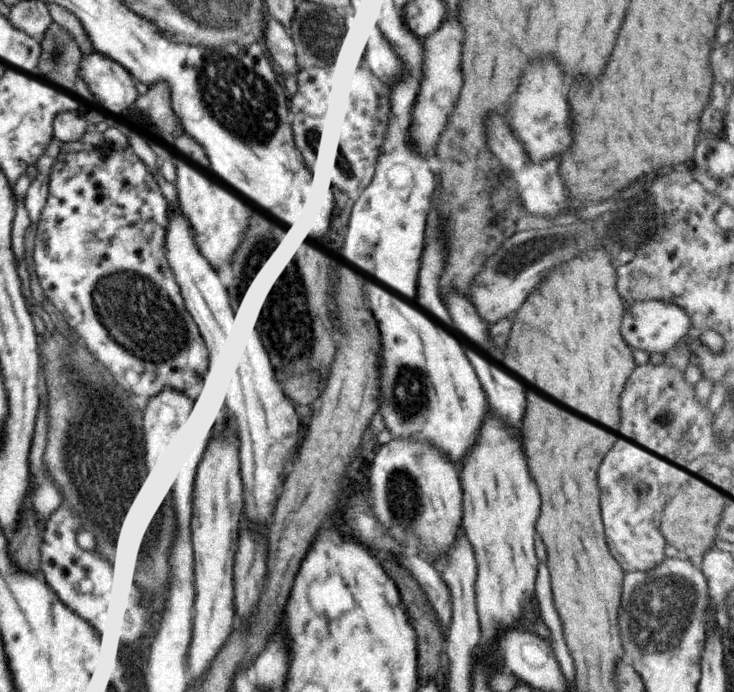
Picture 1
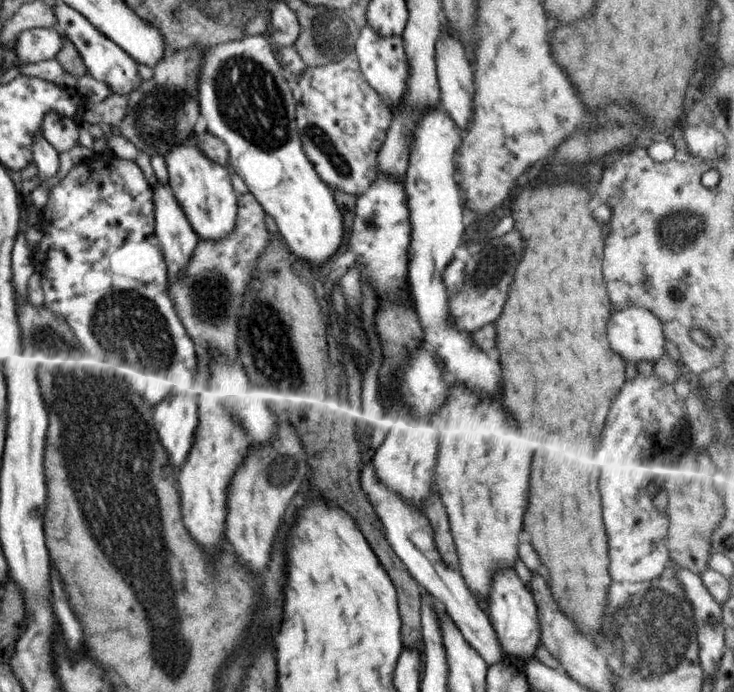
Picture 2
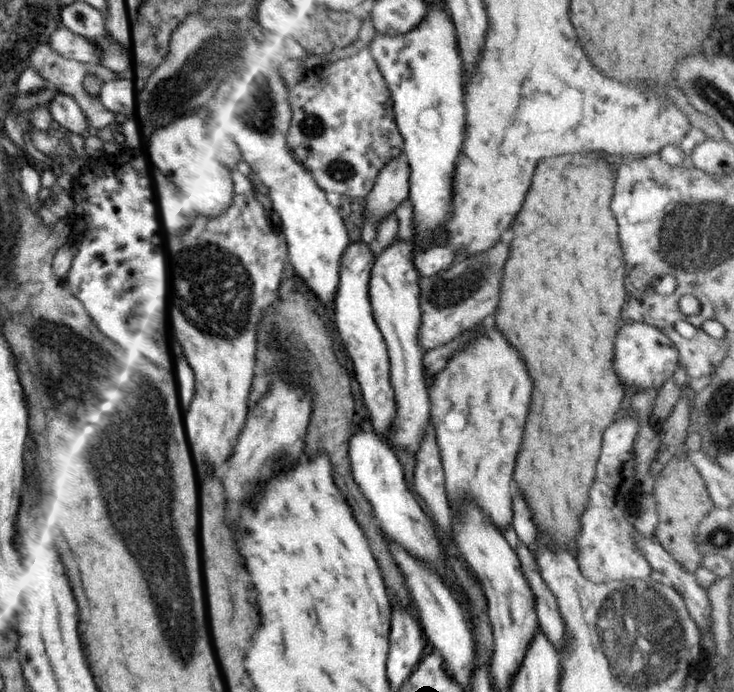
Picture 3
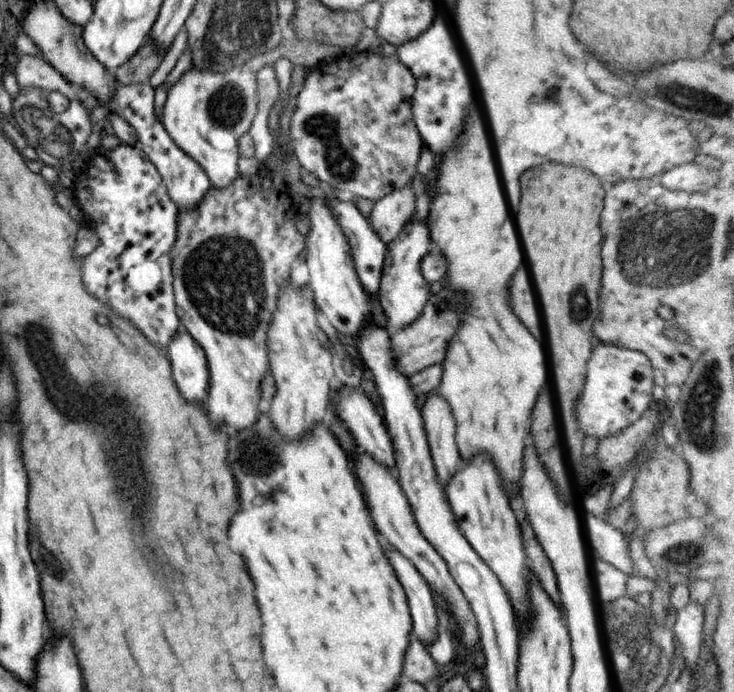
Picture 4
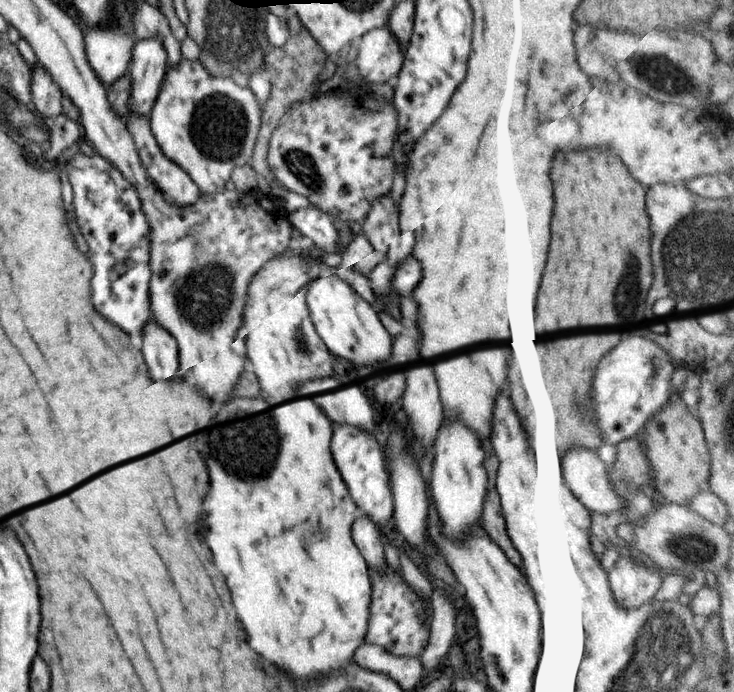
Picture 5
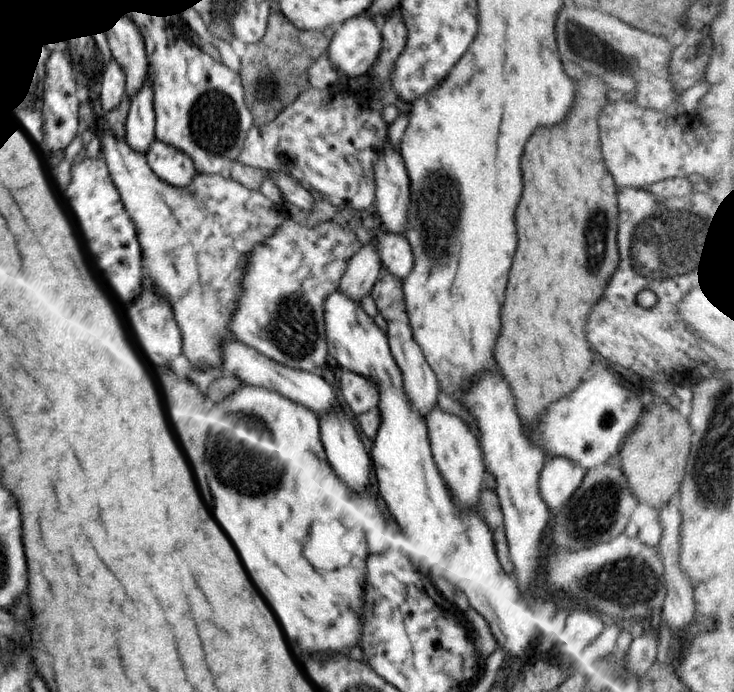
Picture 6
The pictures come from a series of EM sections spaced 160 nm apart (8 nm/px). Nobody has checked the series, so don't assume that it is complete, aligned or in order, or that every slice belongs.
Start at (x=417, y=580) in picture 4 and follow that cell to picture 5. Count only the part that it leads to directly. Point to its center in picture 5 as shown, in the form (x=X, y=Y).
(x=368, y=535)

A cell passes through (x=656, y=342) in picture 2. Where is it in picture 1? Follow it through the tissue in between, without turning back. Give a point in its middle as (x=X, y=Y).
(x=659, y=328)

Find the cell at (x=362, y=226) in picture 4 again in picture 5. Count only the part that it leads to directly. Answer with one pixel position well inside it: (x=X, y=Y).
(x=312, y=222)

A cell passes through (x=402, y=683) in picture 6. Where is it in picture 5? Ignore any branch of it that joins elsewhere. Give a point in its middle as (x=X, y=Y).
(x=397, y=620)

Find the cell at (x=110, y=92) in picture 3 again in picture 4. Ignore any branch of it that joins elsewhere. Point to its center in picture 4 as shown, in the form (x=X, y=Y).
(x=188, y=185)

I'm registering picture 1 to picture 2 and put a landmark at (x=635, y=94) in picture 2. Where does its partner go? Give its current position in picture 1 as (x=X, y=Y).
(x=650, y=114)

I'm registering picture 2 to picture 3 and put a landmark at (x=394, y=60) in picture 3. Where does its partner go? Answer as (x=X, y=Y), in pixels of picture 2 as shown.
(x=381, y=68)

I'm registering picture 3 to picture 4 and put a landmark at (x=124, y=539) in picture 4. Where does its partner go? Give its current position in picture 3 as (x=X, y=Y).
(x=129, y=530)

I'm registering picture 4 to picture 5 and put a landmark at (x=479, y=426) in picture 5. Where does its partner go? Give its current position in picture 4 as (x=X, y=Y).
(x=501, y=430)

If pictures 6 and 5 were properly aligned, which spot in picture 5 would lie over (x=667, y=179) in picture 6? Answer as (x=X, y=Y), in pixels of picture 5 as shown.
(x=703, y=186)

